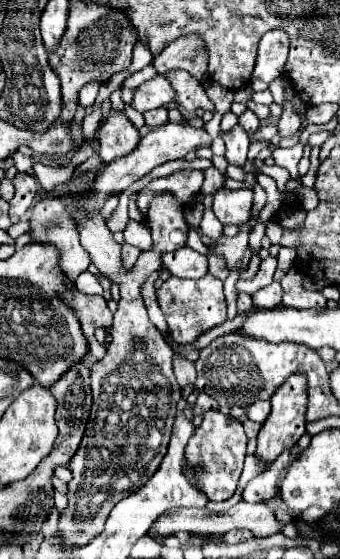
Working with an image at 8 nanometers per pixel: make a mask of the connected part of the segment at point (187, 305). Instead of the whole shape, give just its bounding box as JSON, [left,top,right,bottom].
[155,278,227,344]

